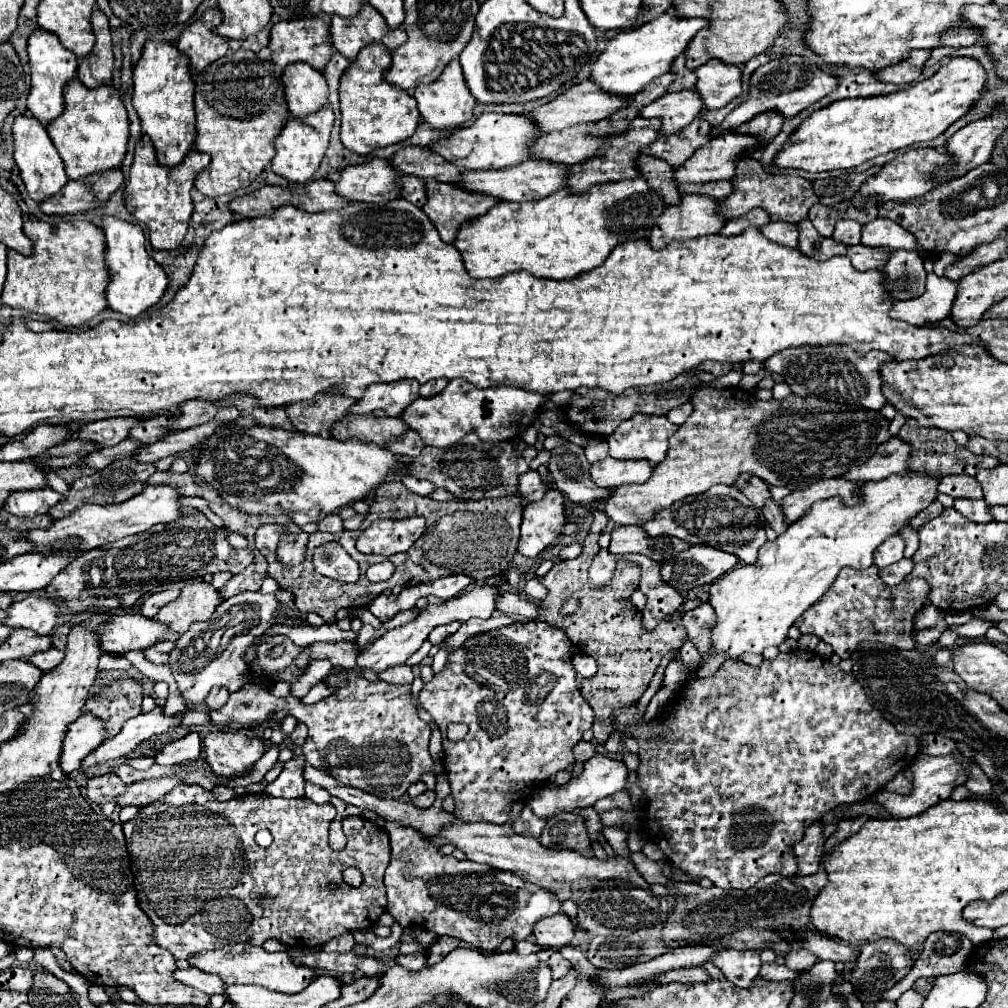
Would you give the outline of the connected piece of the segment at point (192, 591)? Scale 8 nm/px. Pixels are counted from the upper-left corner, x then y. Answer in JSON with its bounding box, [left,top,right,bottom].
[156,580,222,634]

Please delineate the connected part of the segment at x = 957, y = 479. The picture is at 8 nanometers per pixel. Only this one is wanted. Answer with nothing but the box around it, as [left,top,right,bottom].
[938,474,982,498]

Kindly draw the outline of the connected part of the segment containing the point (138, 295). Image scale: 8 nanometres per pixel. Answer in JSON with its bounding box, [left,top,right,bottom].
[102,216,168,318]

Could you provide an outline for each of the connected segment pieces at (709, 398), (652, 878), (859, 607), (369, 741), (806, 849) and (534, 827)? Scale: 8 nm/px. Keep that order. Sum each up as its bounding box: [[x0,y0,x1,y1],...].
[[566,386,890,526],[632,852,668,884],[794,566,930,660],[210,672,444,798],[794,822,826,876],[512,806,546,838]]

